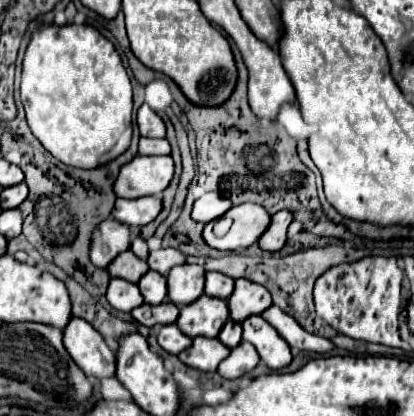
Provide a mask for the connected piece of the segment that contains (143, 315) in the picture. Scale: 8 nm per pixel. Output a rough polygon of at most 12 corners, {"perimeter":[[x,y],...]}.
{"perimeter":[[170,301],[140,305],[132,317],[146,327],[170,325],[178,307]]}

